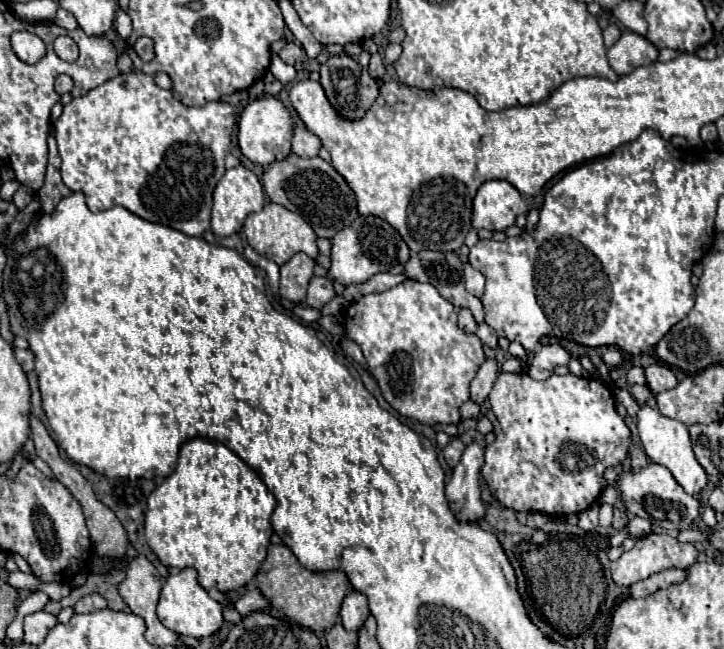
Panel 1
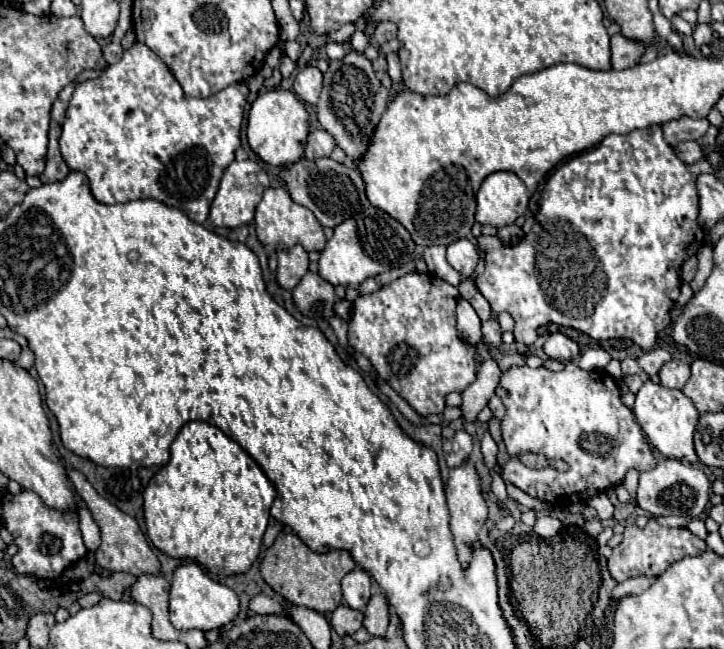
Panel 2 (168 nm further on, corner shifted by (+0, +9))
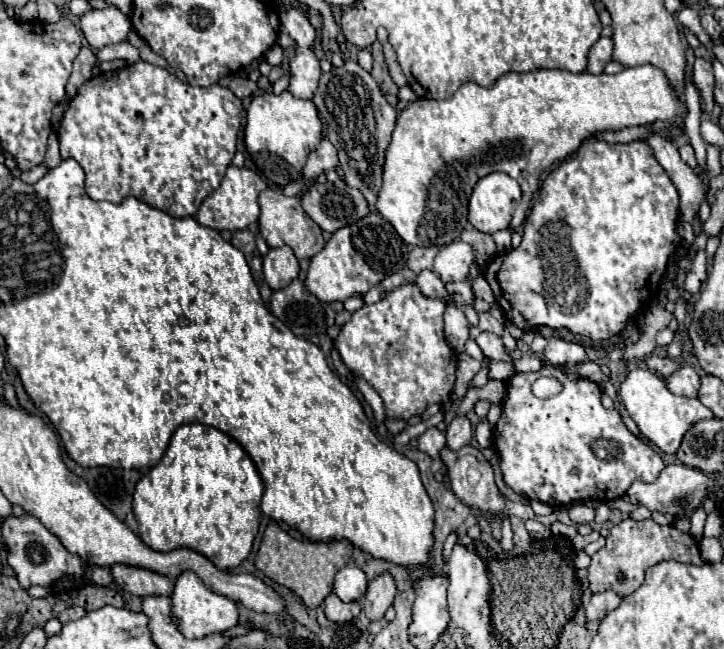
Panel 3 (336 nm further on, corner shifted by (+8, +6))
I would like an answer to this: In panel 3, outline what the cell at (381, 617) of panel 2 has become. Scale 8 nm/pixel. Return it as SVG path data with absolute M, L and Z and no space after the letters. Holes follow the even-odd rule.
M389 572L379 574L375 580L369 582L369 588L367 588L367 594L365 594L365 602L363 602L365 614L373 622L381 620L385 616L387 608L393 604L395 594L397 594L395 578Z

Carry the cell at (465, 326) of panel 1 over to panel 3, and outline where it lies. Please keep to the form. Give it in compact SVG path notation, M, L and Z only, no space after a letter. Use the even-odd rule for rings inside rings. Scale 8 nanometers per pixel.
M447 306L443 320L445 320L445 340L447 340L447 344L457 354L463 352L463 346L469 338L469 322L467 322L465 314L455 306Z

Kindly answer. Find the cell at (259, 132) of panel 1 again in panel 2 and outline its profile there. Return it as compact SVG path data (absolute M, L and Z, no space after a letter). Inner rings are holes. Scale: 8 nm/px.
M273 89L261 93L247 117L247 141L249 147L269 165L281 167L281 165L291 165L303 157L305 149L305 137L309 133L309 115L303 107L303 103L295 97L291 91L283 89Z

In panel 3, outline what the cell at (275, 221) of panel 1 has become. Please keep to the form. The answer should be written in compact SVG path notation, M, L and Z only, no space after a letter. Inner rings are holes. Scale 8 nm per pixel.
M267 188L259 192L259 206L261 206L261 216L259 216L259 230L269 246L291 246L295 256L299 260L307 258L311 260L321 248L325 246L323 230L305 214L301 208L301 198L299 196L285 196L281 188Z

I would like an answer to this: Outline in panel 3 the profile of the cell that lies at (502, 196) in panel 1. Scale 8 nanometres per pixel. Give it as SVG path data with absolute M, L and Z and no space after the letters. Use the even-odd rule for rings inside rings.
M491 172L473 188L469 198L469 222L485 234L505 230L519 202L519 184L505 172Z

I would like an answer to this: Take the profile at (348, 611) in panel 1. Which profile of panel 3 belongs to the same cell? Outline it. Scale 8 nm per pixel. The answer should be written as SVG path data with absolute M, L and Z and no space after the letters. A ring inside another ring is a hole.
M347 564L345 568L341 568L335 574L335 594L343 602L361 600L365 590L367 590L367 578L365 578L365 572L359 566Z

